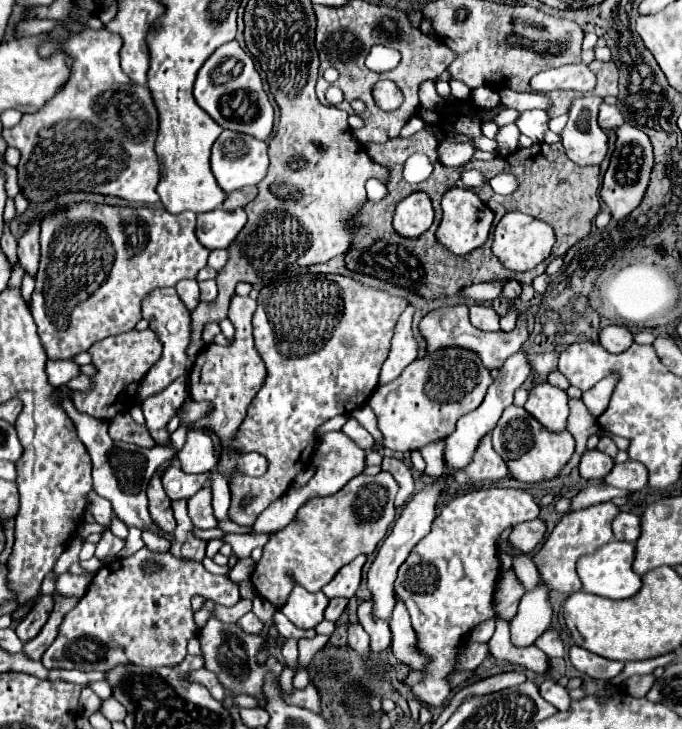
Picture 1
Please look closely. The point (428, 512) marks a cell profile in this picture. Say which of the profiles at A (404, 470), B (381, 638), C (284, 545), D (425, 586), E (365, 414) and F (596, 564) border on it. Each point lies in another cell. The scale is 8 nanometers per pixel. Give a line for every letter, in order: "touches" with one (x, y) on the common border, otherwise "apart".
A: touches (409, 499)
B: touches (375, 613)
C: touches (385, 535)
D: touches (407, 557)
E: apart
F: apart

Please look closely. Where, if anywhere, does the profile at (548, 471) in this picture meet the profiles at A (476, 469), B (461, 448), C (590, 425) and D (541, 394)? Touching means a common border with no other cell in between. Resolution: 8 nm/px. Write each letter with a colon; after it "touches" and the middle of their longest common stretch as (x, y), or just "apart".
A: touches (499, 454)
B: touches (500, 416)
C: touches (573, 438)
D: touches (541, 424)

